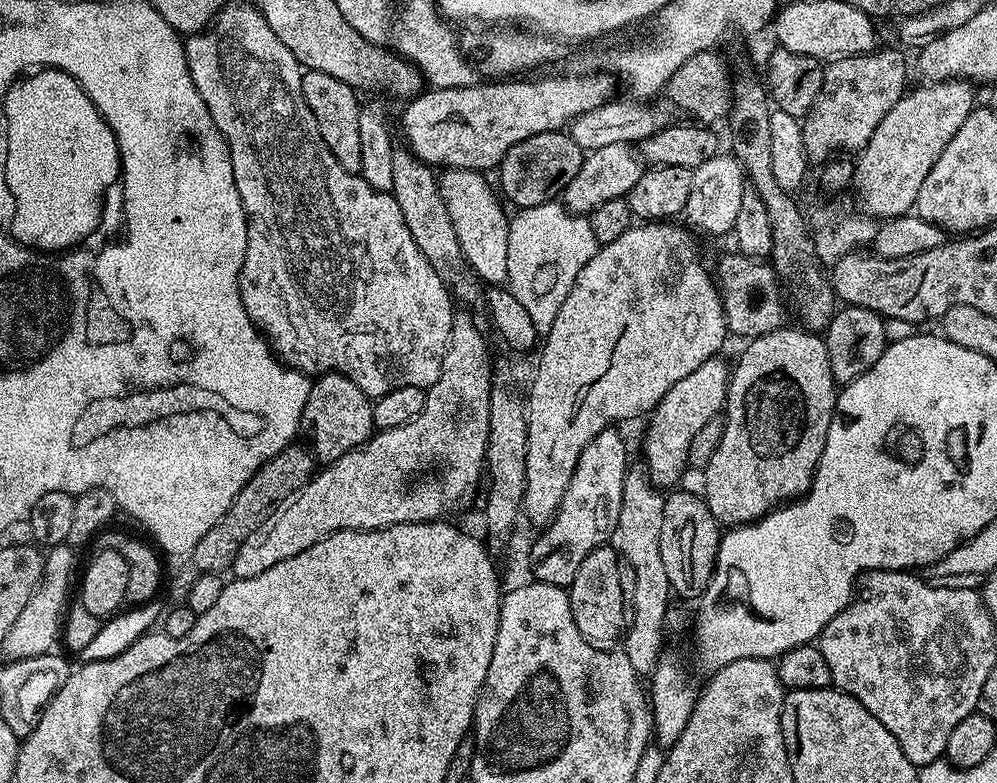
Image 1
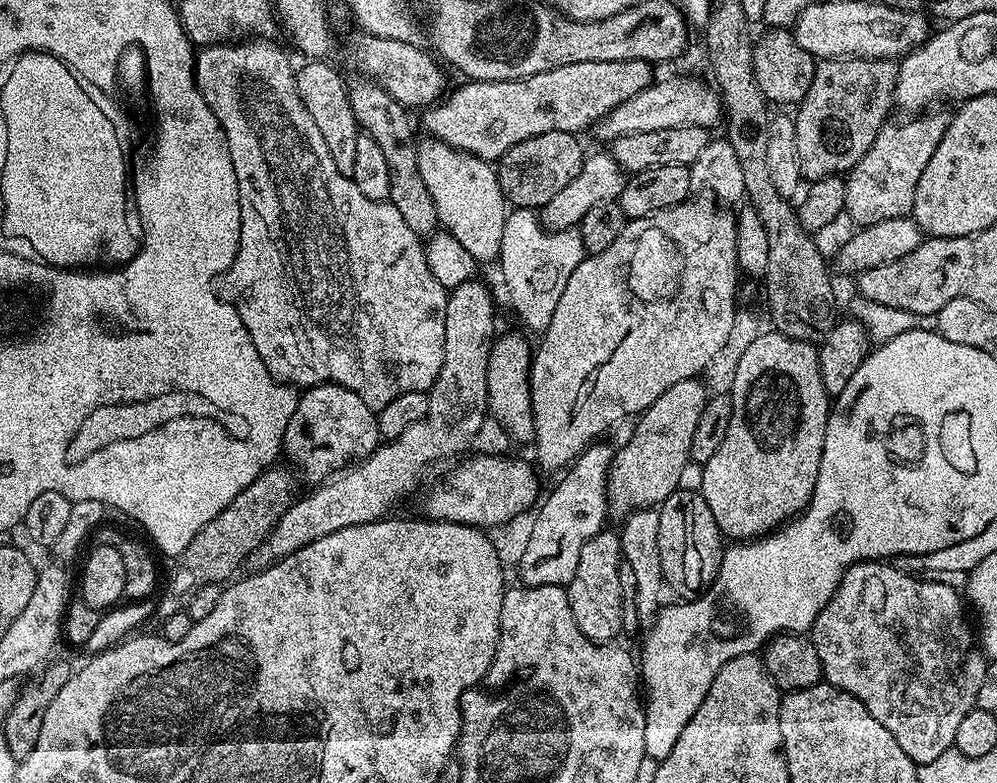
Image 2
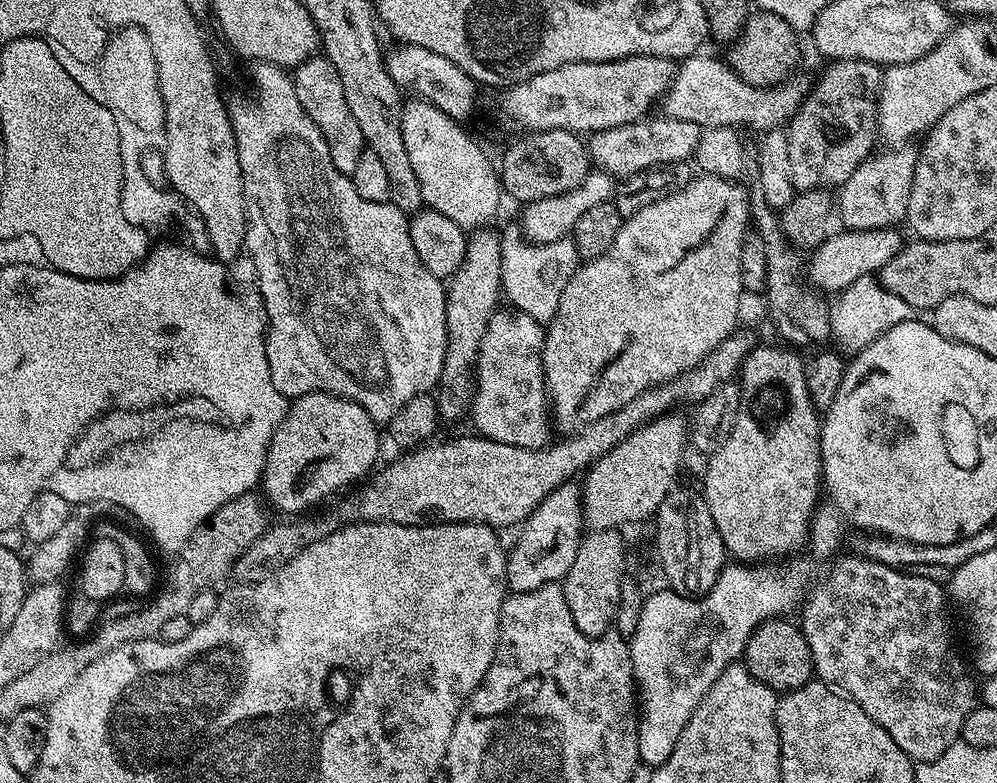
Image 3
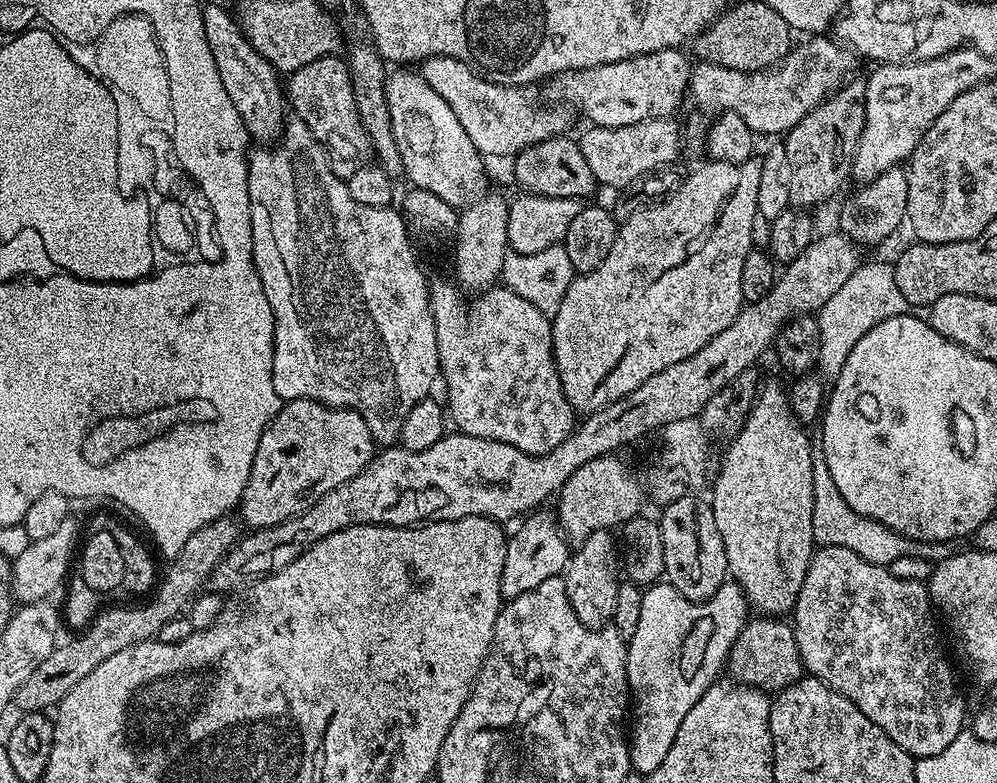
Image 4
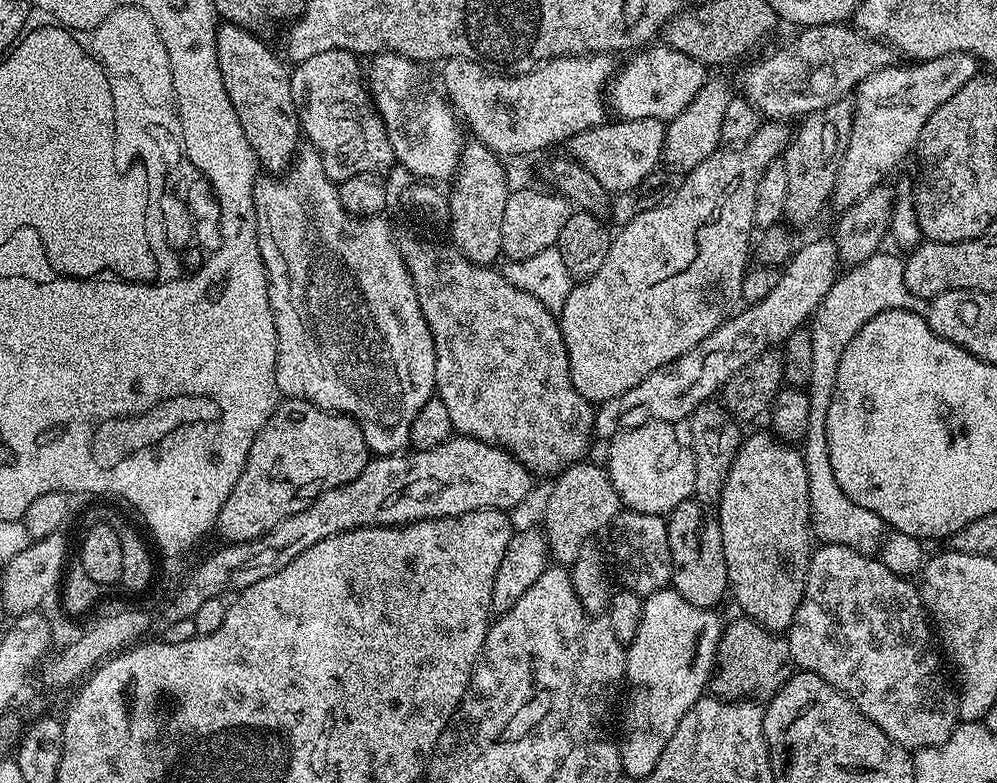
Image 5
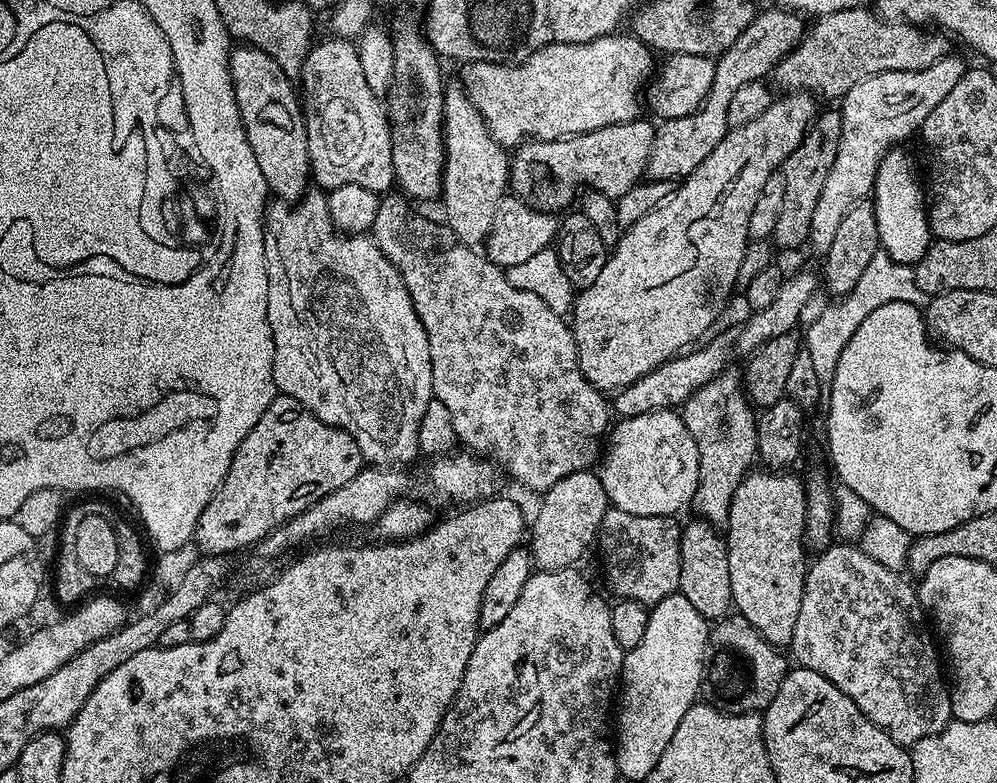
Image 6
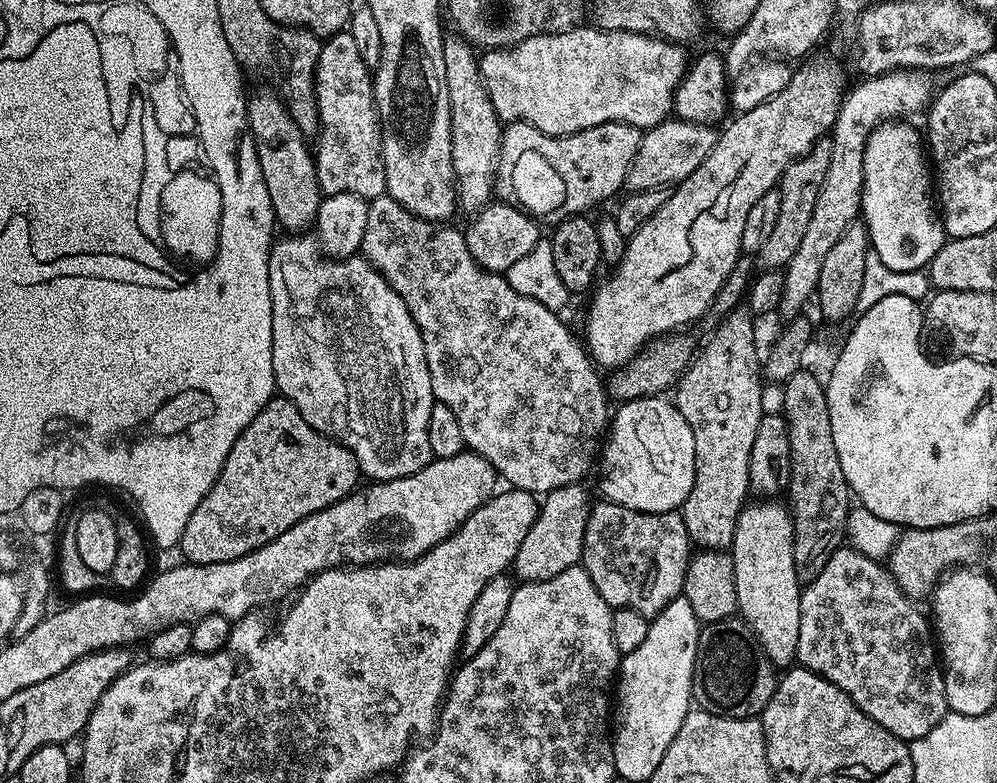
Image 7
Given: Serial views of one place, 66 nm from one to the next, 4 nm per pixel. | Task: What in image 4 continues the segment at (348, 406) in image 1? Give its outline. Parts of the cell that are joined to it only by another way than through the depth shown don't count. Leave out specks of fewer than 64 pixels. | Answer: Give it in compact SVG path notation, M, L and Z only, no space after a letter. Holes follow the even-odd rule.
M289 400L280 409L277 416L273 416L268 421L268 425L264 427L262 438L258 442L258 454L254 454L254 466L250 466L250 478L244 487L244 493L240 495L240 503L238 505L239 519L243 521L249 529L269 528L275 524L281 524L283 520L288 520L292 516L297 516L299 512L305 512L312 504L315 504L318 498L322 498L330 490L334 490L338 486L342 486L342 482L350 482L350 478L354 478L354 474L358 474L367 464L372 461L374 453L377 451L378 445L370 434L370 426L366 426L366 422L362 418L362 414L358 414L355 408L329 408L326 404L319 404L317 400Z

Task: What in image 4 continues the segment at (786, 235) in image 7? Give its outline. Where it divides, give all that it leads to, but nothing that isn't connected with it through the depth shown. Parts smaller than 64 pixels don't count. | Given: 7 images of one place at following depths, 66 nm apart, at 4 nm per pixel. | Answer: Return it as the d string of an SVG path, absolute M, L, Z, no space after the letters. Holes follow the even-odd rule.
M864 78L856 79L841 84L783 137L786 159L790 162L790 205L812 210L815 204L826 203L844 183L849 183L852 159L866 118L868 82Z

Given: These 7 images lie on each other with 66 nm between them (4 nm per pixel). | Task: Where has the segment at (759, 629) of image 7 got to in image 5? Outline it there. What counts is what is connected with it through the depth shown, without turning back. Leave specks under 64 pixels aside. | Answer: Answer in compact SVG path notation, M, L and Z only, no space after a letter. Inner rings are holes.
M768 430L756 432L753 436L745 435L718 501L718 519L730 596L736 599L747 619L758 622L770 632L787 633L804 597L804 583L808 580L808 567L814 551L810 482L803 451L777 439Z

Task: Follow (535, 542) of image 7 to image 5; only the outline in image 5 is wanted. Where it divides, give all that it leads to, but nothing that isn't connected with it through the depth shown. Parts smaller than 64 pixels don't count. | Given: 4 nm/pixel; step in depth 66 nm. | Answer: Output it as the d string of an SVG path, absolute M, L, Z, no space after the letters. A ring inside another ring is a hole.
M574 463L560 472L544 504L542 531L548 540L551 559L560 566L573 565L583 544L591 541L599 528L607 529L622 511L620 496L611 484L607 467L588 463Z

